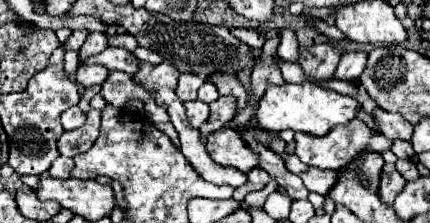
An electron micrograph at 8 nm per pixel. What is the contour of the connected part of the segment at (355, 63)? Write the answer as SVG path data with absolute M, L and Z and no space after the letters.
M363 51L343 53L339 67L335 71L335 77L343 79L343 81L357 81L357 77L365 69L365 63L367 63L367 53L363 53Z

